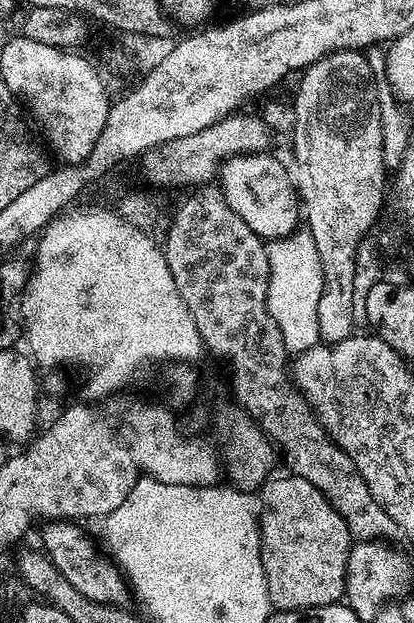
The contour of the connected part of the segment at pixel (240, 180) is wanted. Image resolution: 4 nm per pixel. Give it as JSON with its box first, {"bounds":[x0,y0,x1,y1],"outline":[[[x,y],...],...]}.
{"bounds":[217,153,301,240],"outline":[[[271,153],[229,157],[222,162],[217,179],[228,206],[262,239],[276,240],[296,232],[301,221],[296,184],[290,168],[271,156]]]}

